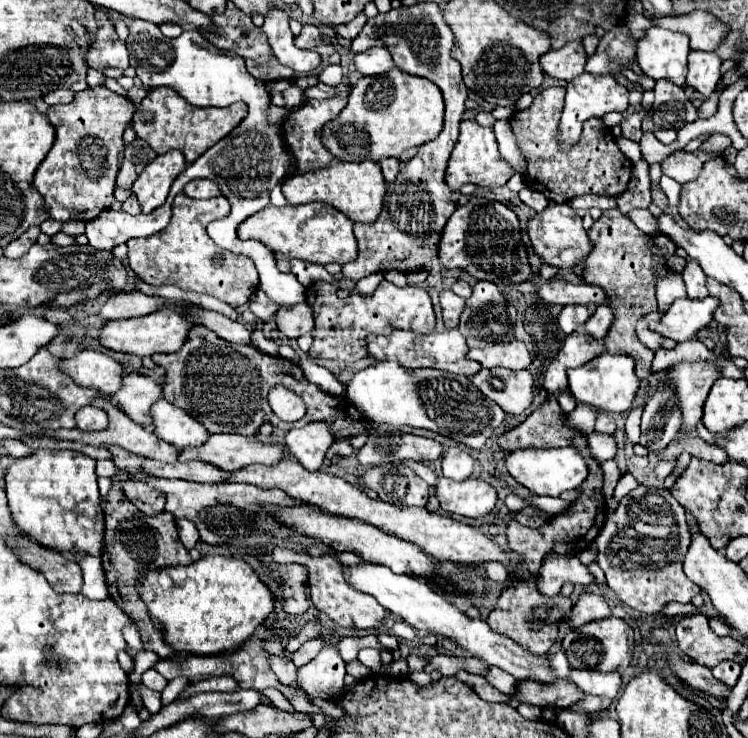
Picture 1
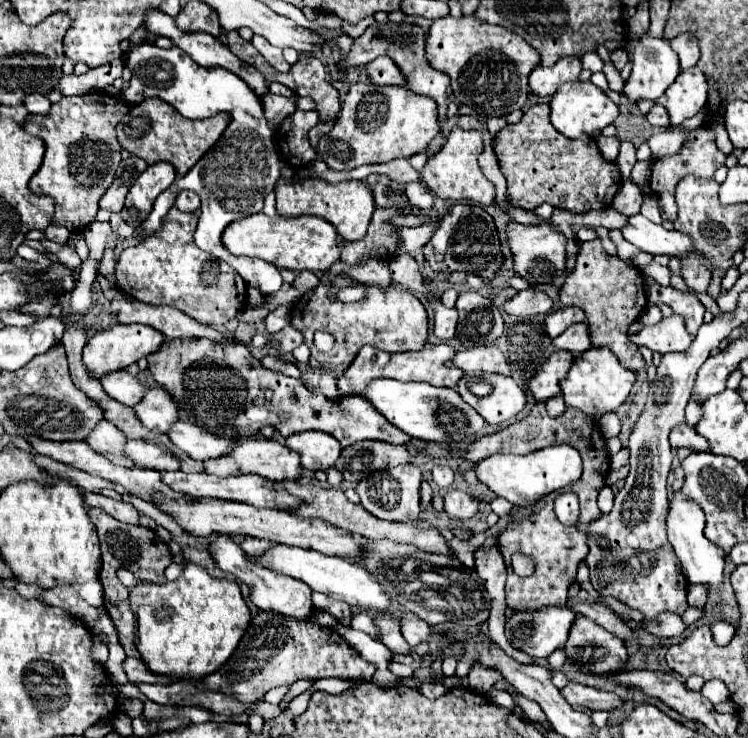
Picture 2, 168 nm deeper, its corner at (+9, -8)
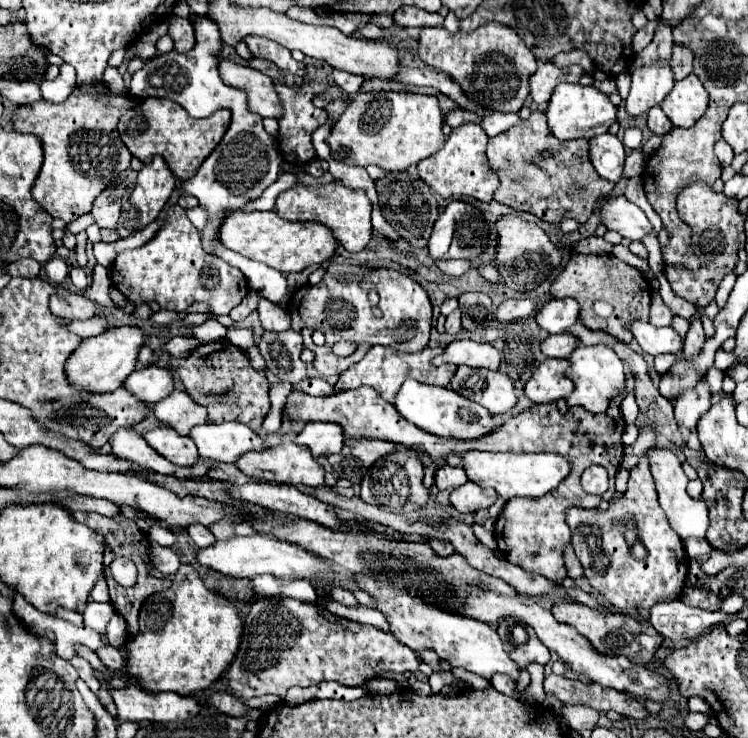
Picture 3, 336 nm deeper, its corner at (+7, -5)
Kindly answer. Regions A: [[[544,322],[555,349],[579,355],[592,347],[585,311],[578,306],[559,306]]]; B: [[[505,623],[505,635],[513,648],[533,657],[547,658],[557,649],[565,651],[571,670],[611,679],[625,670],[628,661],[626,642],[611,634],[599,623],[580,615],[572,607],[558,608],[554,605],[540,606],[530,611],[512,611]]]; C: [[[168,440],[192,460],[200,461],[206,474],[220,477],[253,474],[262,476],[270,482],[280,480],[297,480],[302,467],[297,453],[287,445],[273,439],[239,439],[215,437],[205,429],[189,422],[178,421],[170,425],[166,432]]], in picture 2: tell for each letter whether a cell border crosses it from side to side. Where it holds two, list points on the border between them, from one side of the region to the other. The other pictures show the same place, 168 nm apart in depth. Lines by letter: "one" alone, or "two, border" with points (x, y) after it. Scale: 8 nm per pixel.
A: two, border (585, 321), (570, 324), (552, 339)
B: two, border (579, 614), (571, 626), (564, 646), (561, 648)
C: two, border (236, 441), (228, 451), (217, 457), (204, 459), (201, 462)

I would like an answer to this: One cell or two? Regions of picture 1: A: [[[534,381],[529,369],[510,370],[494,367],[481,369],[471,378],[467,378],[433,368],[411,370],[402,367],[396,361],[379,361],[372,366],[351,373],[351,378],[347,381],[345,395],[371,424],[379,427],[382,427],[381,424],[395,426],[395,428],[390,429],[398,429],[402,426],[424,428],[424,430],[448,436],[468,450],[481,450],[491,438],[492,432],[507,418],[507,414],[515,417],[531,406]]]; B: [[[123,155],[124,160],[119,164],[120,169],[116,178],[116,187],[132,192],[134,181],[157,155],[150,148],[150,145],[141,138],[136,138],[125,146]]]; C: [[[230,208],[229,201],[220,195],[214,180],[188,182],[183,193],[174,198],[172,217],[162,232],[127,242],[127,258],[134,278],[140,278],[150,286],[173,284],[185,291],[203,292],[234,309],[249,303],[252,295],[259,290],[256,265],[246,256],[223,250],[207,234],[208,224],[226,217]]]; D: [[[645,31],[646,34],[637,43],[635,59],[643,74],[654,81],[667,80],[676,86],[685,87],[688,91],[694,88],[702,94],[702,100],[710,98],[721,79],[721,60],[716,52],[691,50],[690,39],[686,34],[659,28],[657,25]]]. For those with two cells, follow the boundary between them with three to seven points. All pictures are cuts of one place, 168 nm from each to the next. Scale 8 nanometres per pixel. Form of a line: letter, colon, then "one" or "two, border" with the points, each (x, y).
A: two, border (470, 378), (487, 397), (506, 414)
B: one
C: two, border (182, 193), (194, 198), (220, 195)
D: two, border (691, 50), (686, 56), (684, 86)

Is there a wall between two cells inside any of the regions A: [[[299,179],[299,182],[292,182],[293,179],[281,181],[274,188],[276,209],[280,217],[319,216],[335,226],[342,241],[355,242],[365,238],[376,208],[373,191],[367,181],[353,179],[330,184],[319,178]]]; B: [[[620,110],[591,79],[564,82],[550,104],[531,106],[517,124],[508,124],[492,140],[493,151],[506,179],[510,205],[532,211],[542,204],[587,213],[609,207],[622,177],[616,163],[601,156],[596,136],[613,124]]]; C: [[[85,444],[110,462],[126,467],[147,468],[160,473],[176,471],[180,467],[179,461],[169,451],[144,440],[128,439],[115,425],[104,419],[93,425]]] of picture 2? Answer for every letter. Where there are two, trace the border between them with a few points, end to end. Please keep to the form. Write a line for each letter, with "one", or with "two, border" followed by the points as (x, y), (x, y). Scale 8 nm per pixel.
A: one
B: two, border (550, 104), (550, 123), (563, 135), (575, 138), (587, 134), (594, 138)
C: two, border (128, 439), (123, 445), (122, 450), (135, 466)

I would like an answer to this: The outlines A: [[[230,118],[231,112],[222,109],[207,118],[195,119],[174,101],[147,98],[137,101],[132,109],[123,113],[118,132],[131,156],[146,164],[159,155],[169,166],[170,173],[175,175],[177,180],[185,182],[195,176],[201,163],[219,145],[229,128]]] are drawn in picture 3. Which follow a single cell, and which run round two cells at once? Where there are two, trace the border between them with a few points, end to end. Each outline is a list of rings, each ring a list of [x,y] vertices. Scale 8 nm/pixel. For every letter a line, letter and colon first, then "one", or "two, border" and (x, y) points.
A: one

